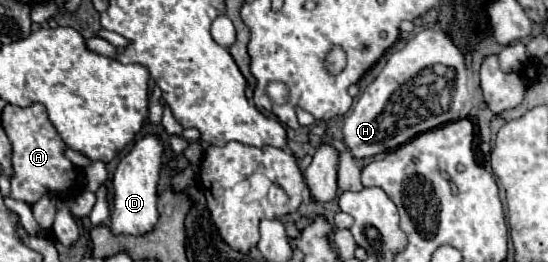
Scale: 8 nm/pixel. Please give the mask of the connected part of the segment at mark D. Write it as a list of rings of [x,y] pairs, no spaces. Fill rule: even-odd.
[[[150,135],[134,143],[132,151],[120,159],[114,177],[112,177],[112,189],[114,189],[114,207],[110,217],[110,231],[114,235],[146,235],[154,229],[158,221],[156,211],[156,185],[162,169],[162,143],[158,137]]]

